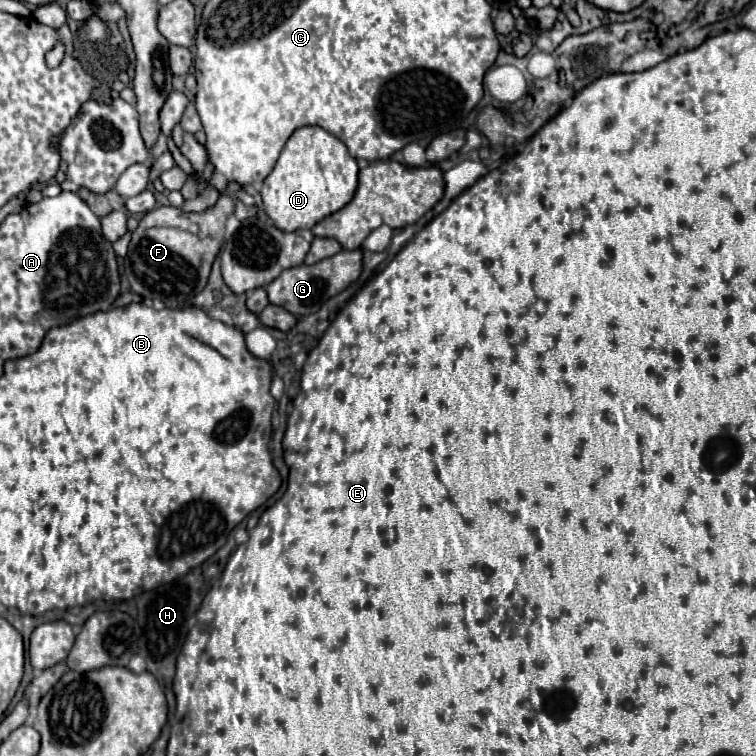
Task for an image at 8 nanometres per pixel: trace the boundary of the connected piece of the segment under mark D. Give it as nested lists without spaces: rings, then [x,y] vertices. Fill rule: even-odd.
[[[318,126],[298,128],[286,142],[274,170],[260,190],[262,204],[276,228],[296,232],[312,228],[316,222],[346,206],[358,186],[358,164],[348,148]]]

